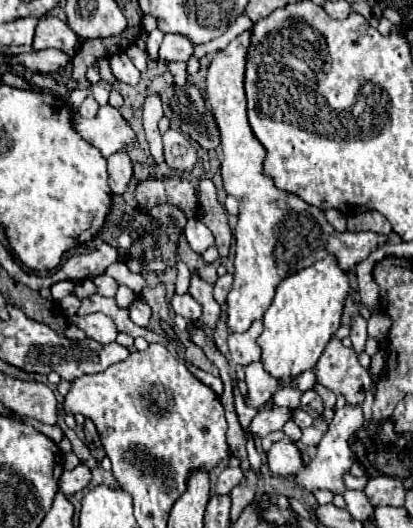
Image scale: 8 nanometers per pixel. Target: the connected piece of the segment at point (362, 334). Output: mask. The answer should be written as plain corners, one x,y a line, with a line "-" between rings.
355,315
353,317
349,339
351,339
355,351
363,351
365,349
365,341
367,341
367,321
361,315

